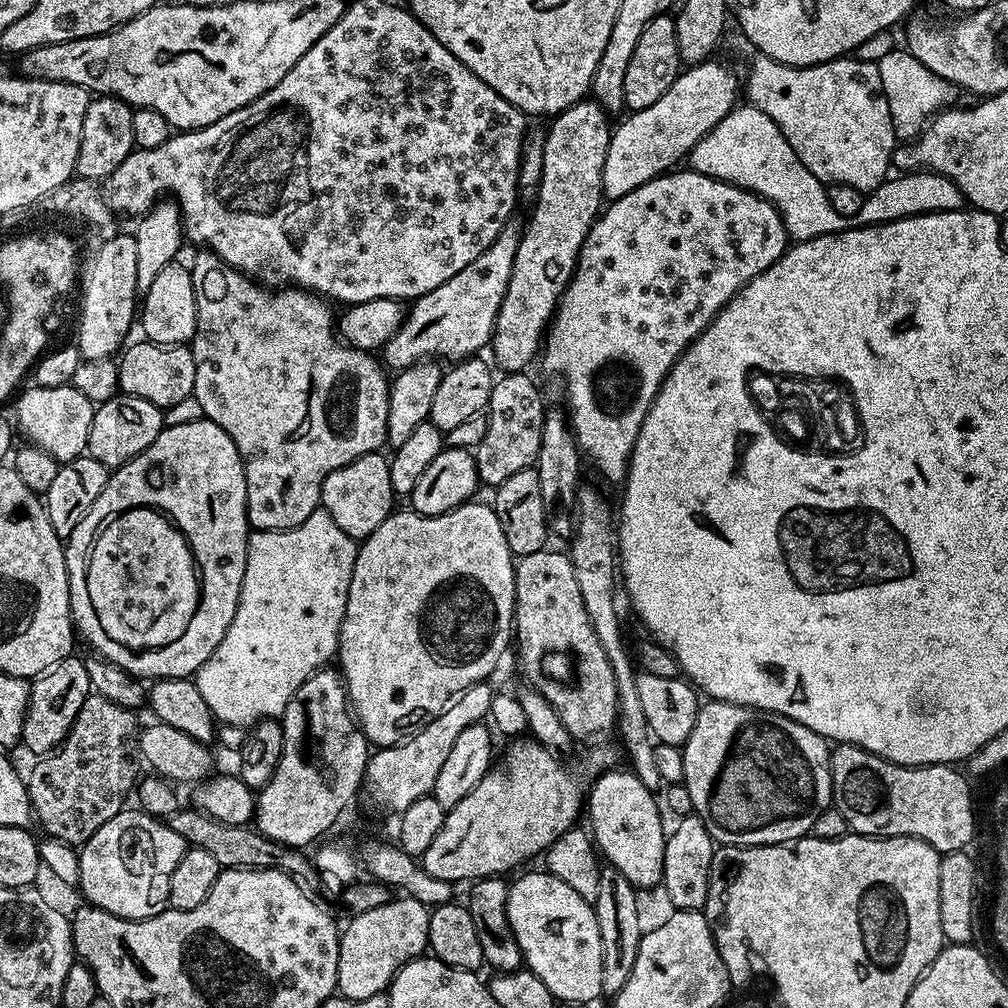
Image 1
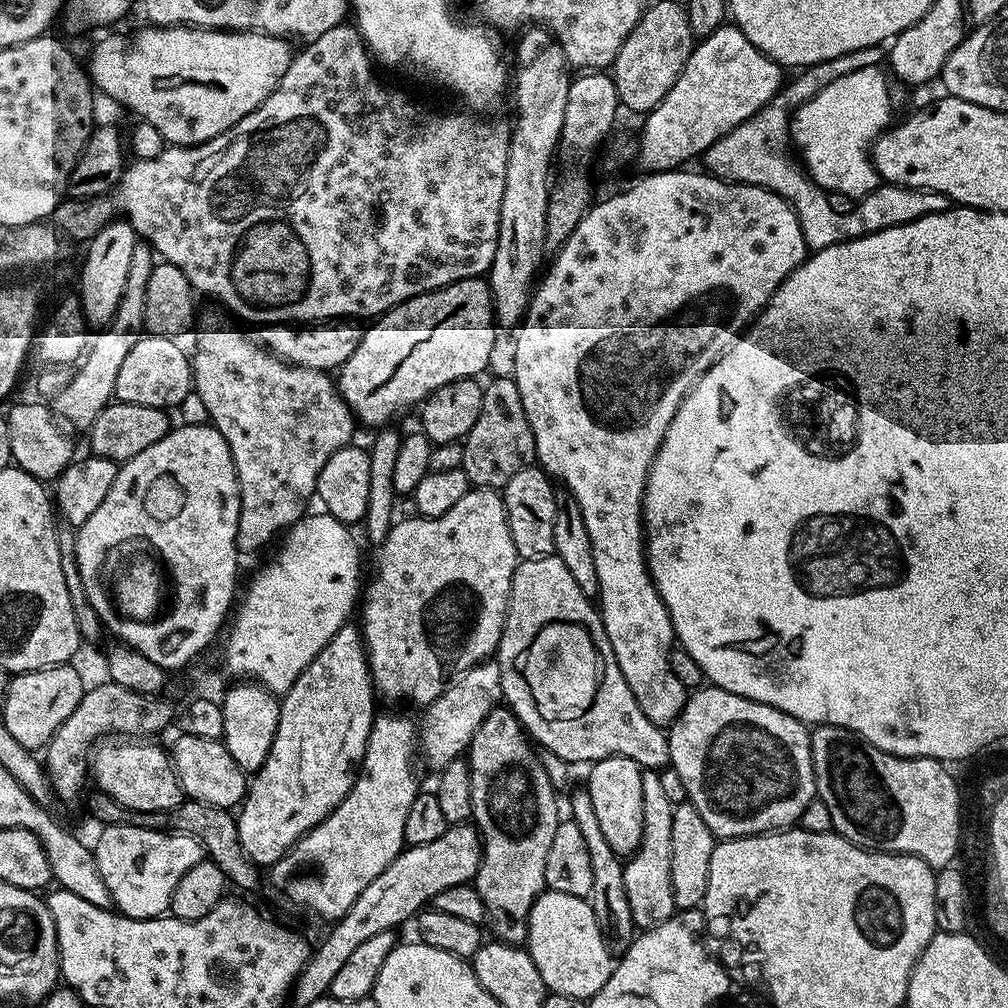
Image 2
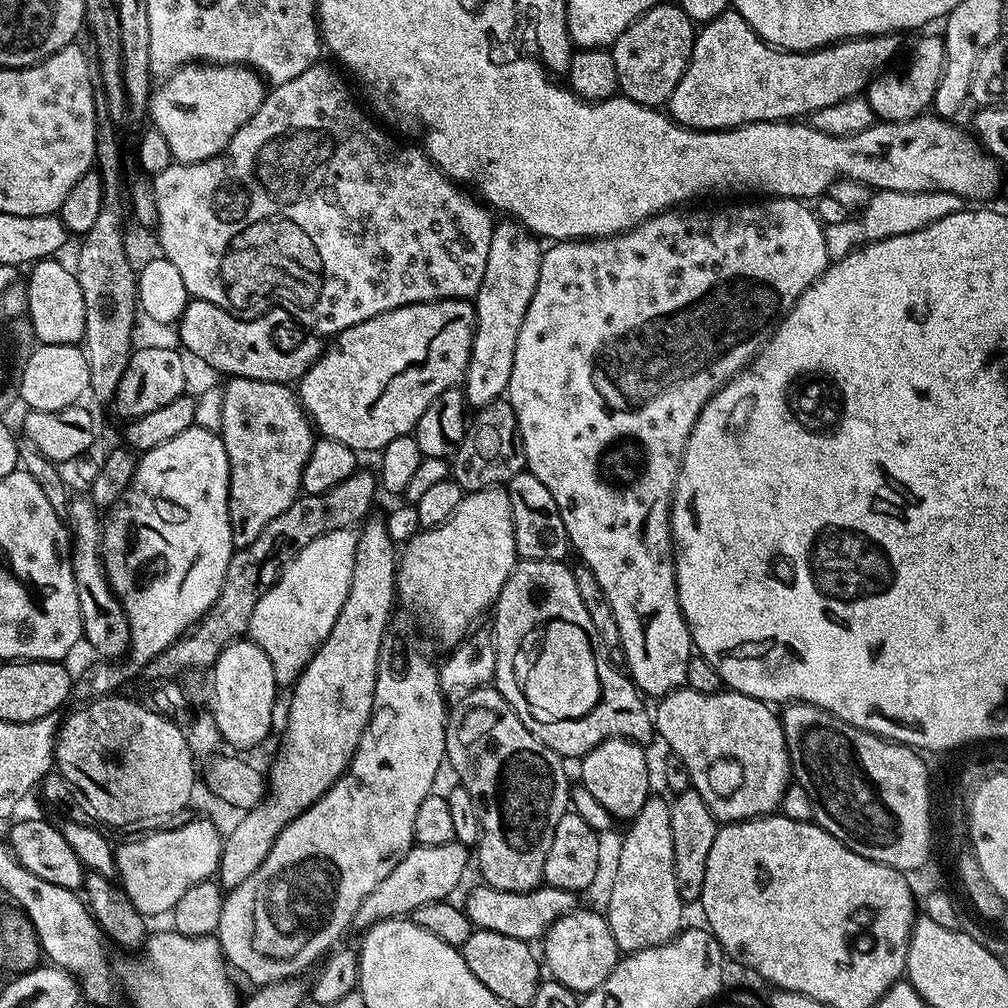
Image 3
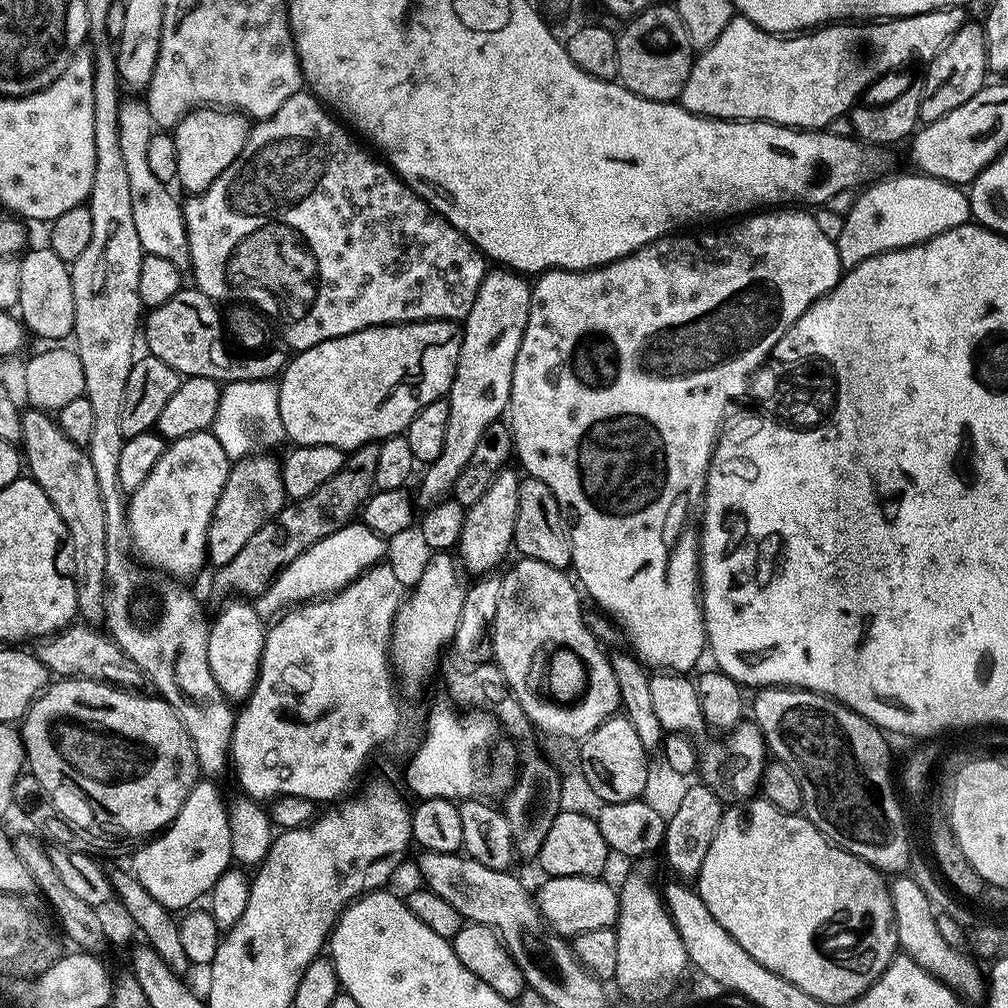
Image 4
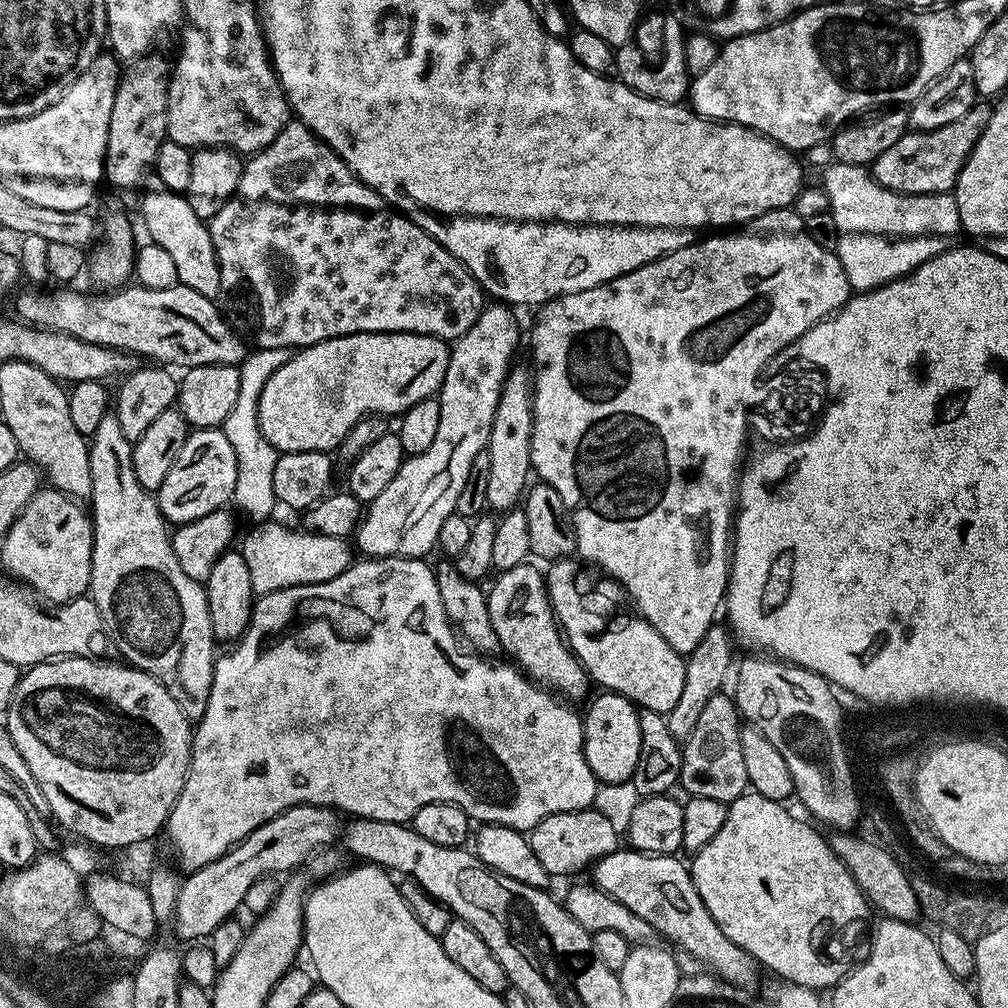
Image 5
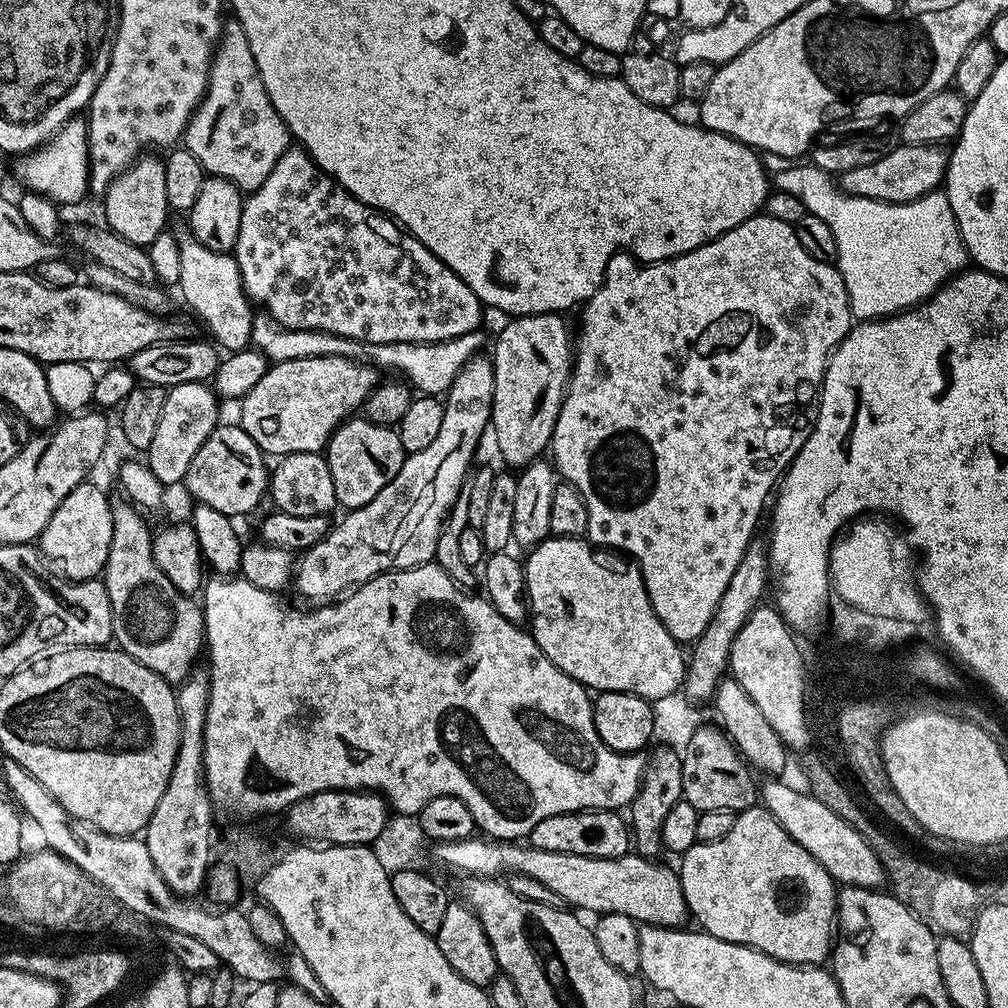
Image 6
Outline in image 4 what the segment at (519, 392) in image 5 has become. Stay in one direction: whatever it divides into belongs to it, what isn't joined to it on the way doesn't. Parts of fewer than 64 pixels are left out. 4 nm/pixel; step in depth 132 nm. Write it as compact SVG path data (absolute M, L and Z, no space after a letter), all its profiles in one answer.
M515 467L503 468L498 478L490 482L490 490L486 490L486 494L482 494L482 498L478 498L478 502L474 502L474 506L465 511L458 556L469 573L491 573L507 558L508 551L513 551L512 539L514 522L518 518L518 486L521 479L521 473Z

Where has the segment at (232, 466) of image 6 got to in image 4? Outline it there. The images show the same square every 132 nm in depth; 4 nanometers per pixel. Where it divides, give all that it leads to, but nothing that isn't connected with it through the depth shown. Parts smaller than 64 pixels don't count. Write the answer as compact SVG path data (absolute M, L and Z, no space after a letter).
M211 431L171 441L165 447L162 458L158 458L158 466L150 470L150 478L146 478L146 482L142 482L142 486L131 493L126 504L130 548L135 559L149 568L158 568L177 578L188 578L184 576L192 576L200 567L205 567L210 518L222 494L222 486L226 486L229 471L230 461L226 450L222 450L218 438L214 438Z

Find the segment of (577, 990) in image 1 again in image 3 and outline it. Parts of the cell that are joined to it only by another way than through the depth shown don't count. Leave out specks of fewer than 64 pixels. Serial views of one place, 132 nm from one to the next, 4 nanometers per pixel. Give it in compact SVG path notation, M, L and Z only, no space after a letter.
M577 910L566 914L562 918L558 918L558 922L550 925L548 933L542 937L543 944L544 956L542 952L542 960L546 965L547 971L548 968L552 971L549 972L551 979L562 982L571 992L577 994L593 992L598 986L602 986L602 982L606 982L606 978L616 968L618 949L615 944L614 935L611 934L608 921L605 920L605 917L600 912Z

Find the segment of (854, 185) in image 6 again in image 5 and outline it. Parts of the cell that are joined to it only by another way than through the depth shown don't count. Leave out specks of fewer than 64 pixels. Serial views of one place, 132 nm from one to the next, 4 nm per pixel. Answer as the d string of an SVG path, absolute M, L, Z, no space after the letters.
M976 103L970 111L962 114L962 118L958 118L958 122L950 122L950 126L938 126L938 130L925 132L905 132L898 142L894 142L894 146L890 146L890 150L878 154L870 166L872 177L886 190L900 192L904 196L952 192L962 166L968 161L969 154L992 116L992 108L984 104L987 103Z

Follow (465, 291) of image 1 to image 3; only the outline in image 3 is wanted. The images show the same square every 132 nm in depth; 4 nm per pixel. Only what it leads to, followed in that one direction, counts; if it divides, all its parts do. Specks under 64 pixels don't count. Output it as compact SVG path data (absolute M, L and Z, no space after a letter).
M471 299L462 300L431 300L421 304L402 306L394 310L386 310L366 322L358 322L358 326L350 326L346 330L335 333L334 339L325 347L323 354L312 363L310 370L298 382L298 395L300 403L304 405L304 411L308 413L315 431L325 440L337 440L342 446L350 446L357 454L364 452L379 453L394 438L402 438L409 435L415 429L418 418L426 414L426 406L442 394L442 390L457 387L464 379L464 373L468 370L468 359L472 353L472 339L476 333L476 305Z

